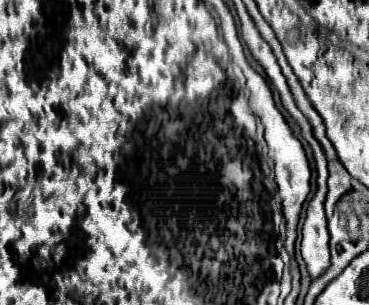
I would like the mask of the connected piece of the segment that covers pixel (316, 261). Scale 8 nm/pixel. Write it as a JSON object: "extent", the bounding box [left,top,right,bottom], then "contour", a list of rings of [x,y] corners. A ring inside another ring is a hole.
{"extent":[300,204,330,280],"contour":[[[308,204],[306,220],[304,220],[304,226],[302,226],[302,244],[300,244],[300,248],[302,248],[300,252],[302,252],[302,258],[304,258],[306,268],[310,272],[310,278],[316,280],[318,276],[322,276],[328,270],[330,252],[328,252],[328,228],[324,226],[324,212],[314,212],[314,208],[310,208],[310,204]]]}

